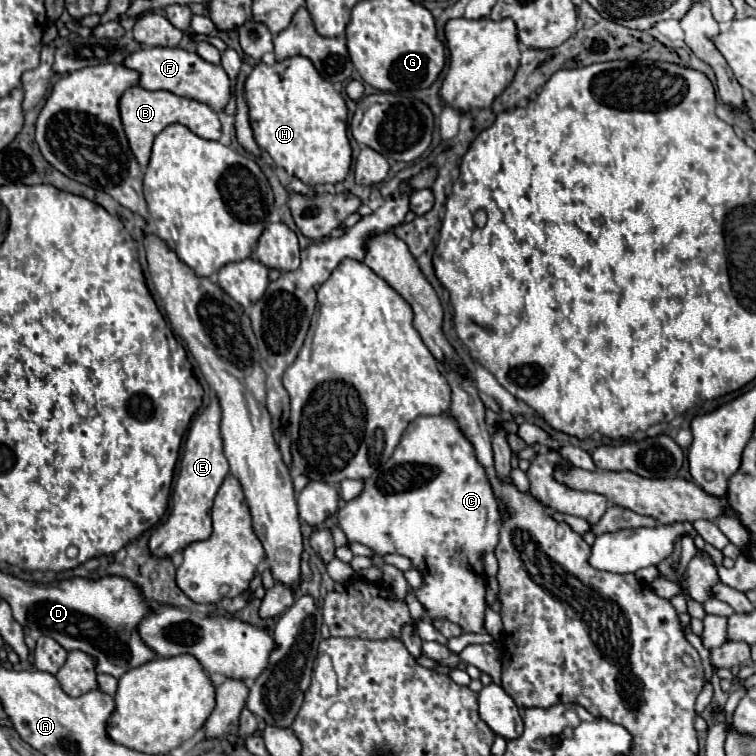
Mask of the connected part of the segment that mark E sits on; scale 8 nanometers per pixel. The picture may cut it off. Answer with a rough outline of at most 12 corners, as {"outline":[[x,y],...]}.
{"outline":[[214,396],[190,424],[172,512],[150,538],[172,556],[212,534],[228,460]]}

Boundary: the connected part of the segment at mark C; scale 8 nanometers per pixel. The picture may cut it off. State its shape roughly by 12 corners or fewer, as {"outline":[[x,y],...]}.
{"outline":[[448,416],[410,422],[338,510],[410,558],[432,620],[484,628],[500,524]]}

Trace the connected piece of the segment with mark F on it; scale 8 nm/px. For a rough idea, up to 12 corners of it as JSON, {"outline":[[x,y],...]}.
{"outline":[[148,48],[124,66],[146,90],[224,112],[230,78],[182,48]]}

